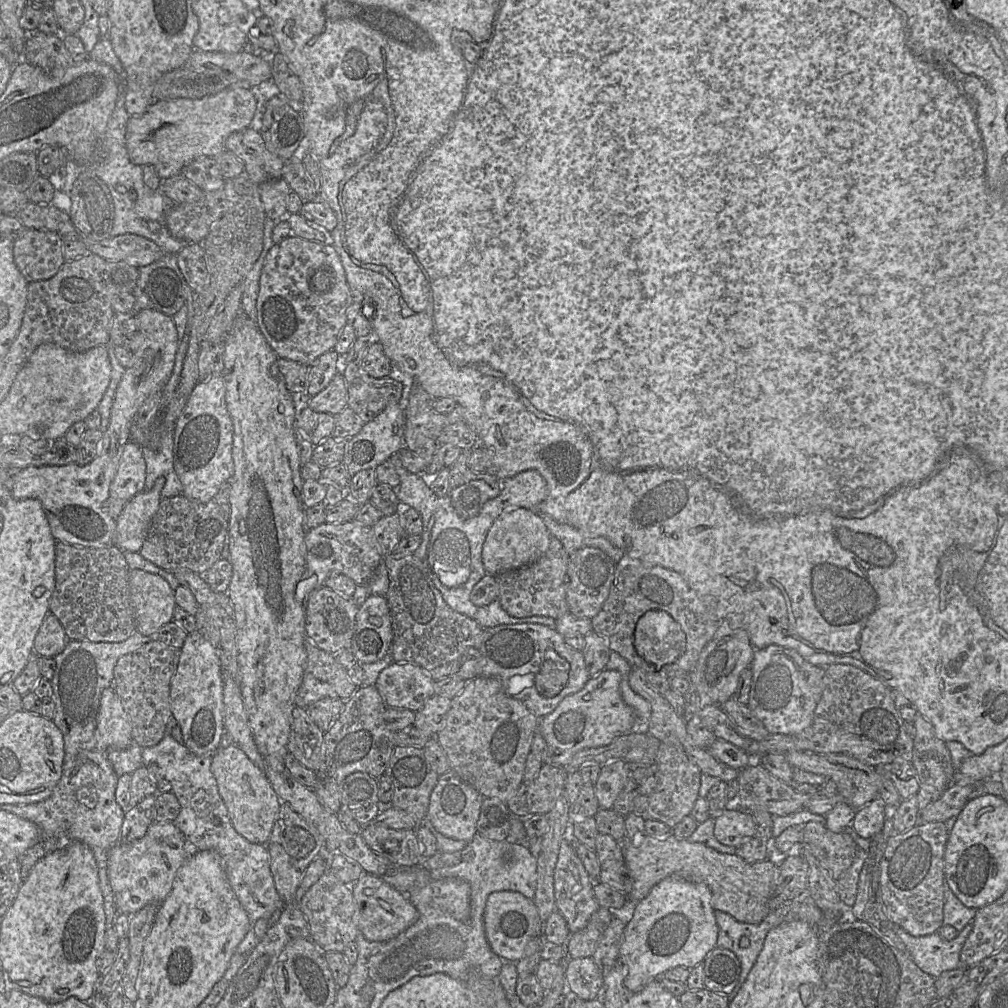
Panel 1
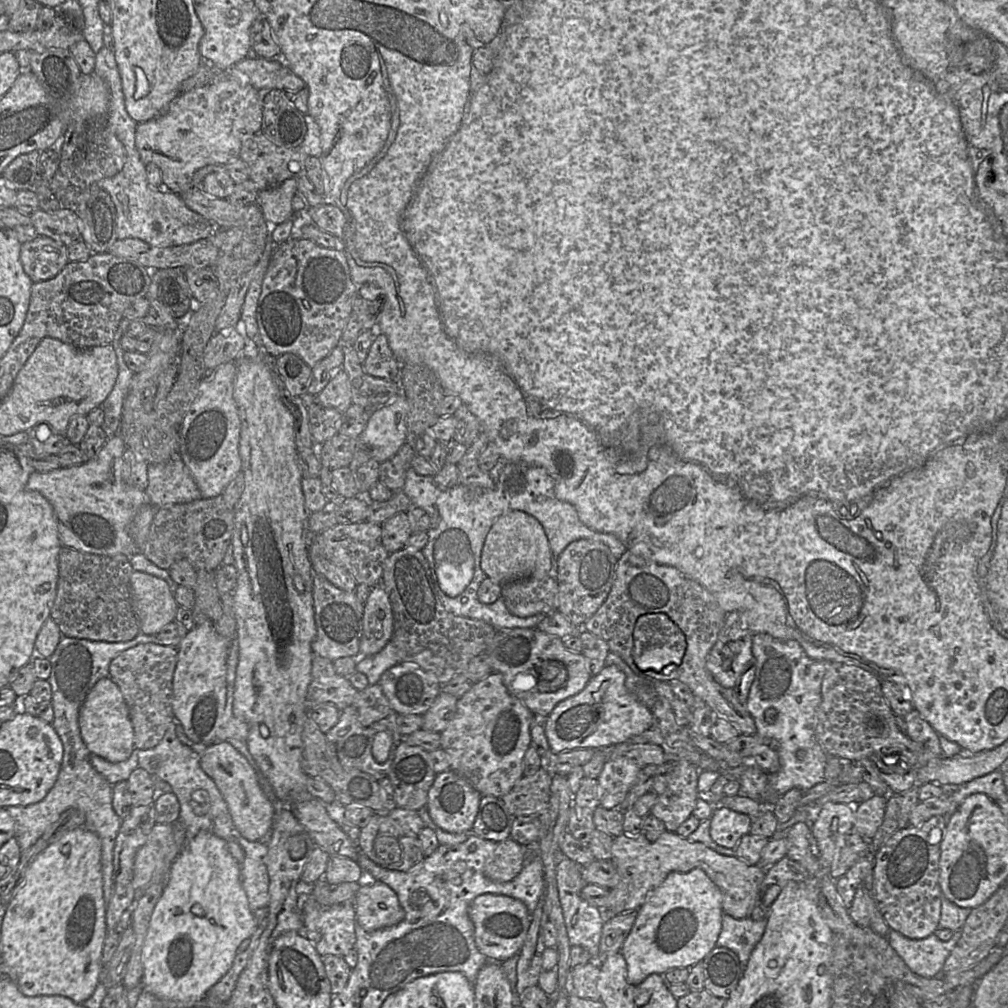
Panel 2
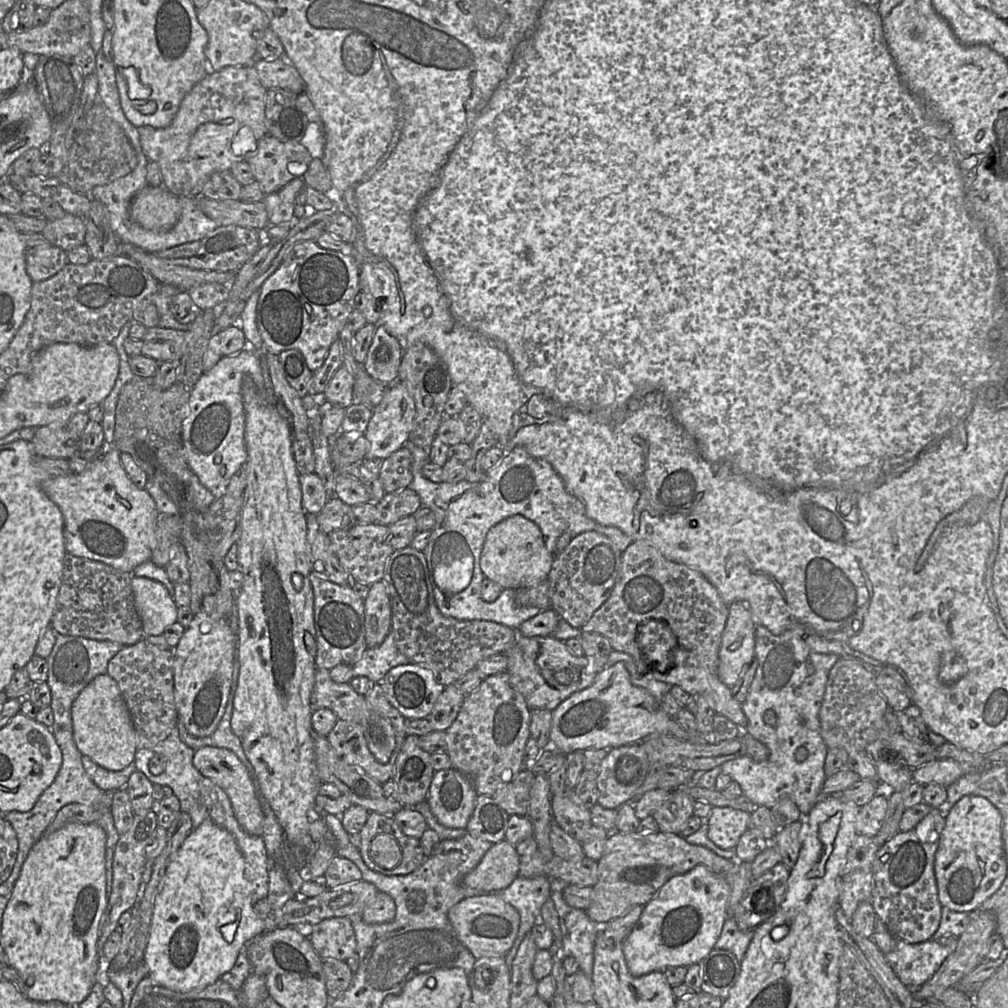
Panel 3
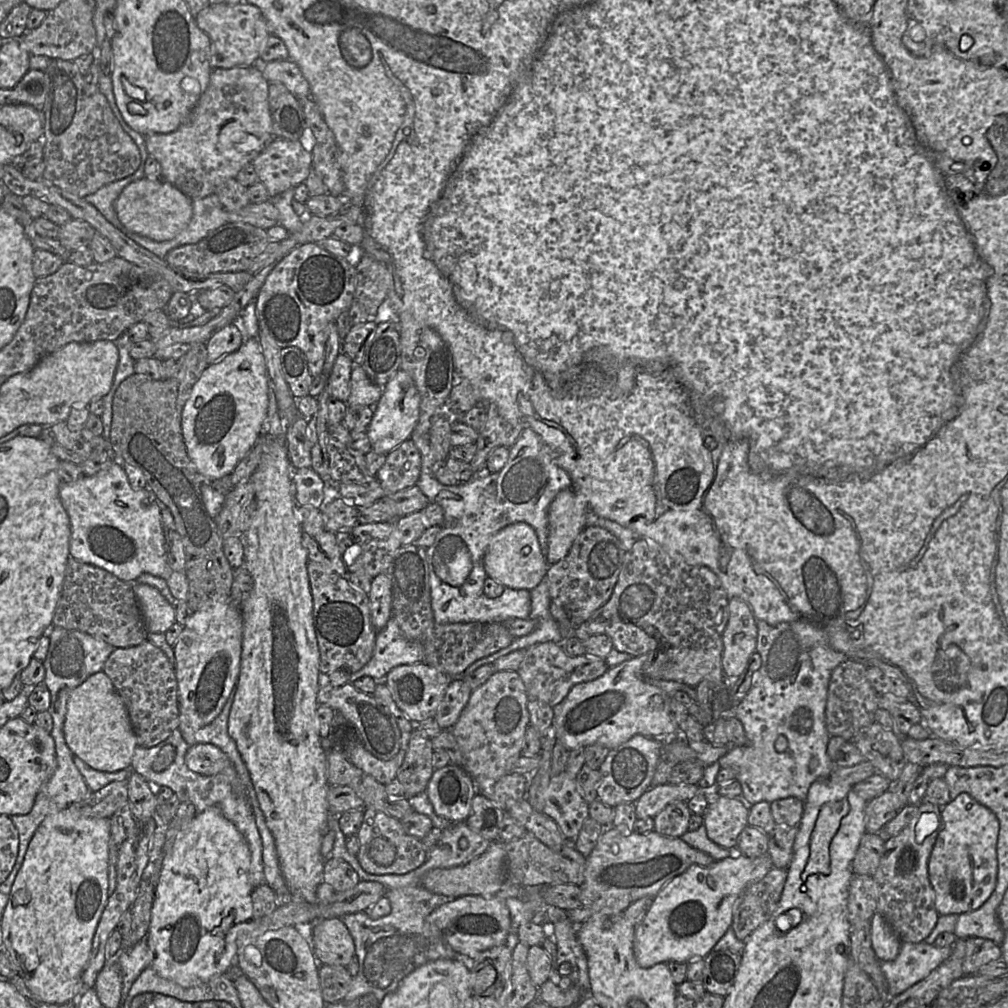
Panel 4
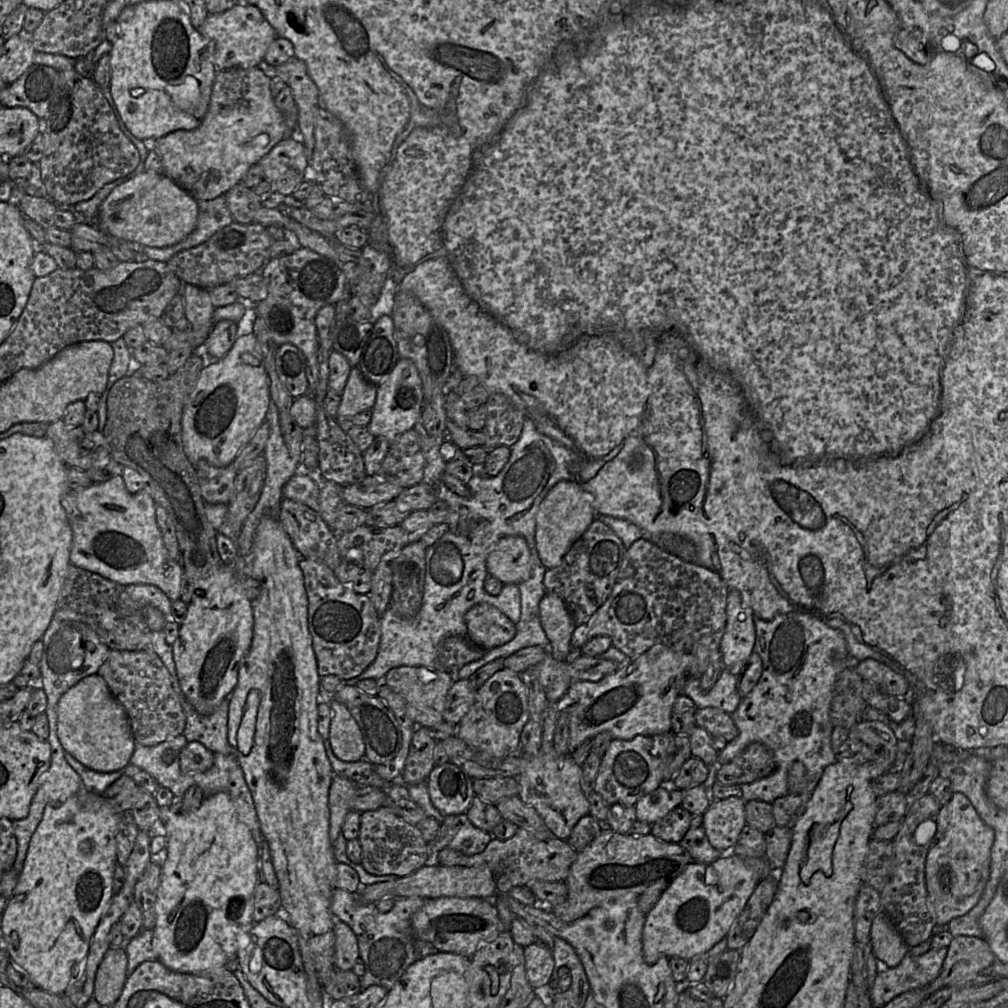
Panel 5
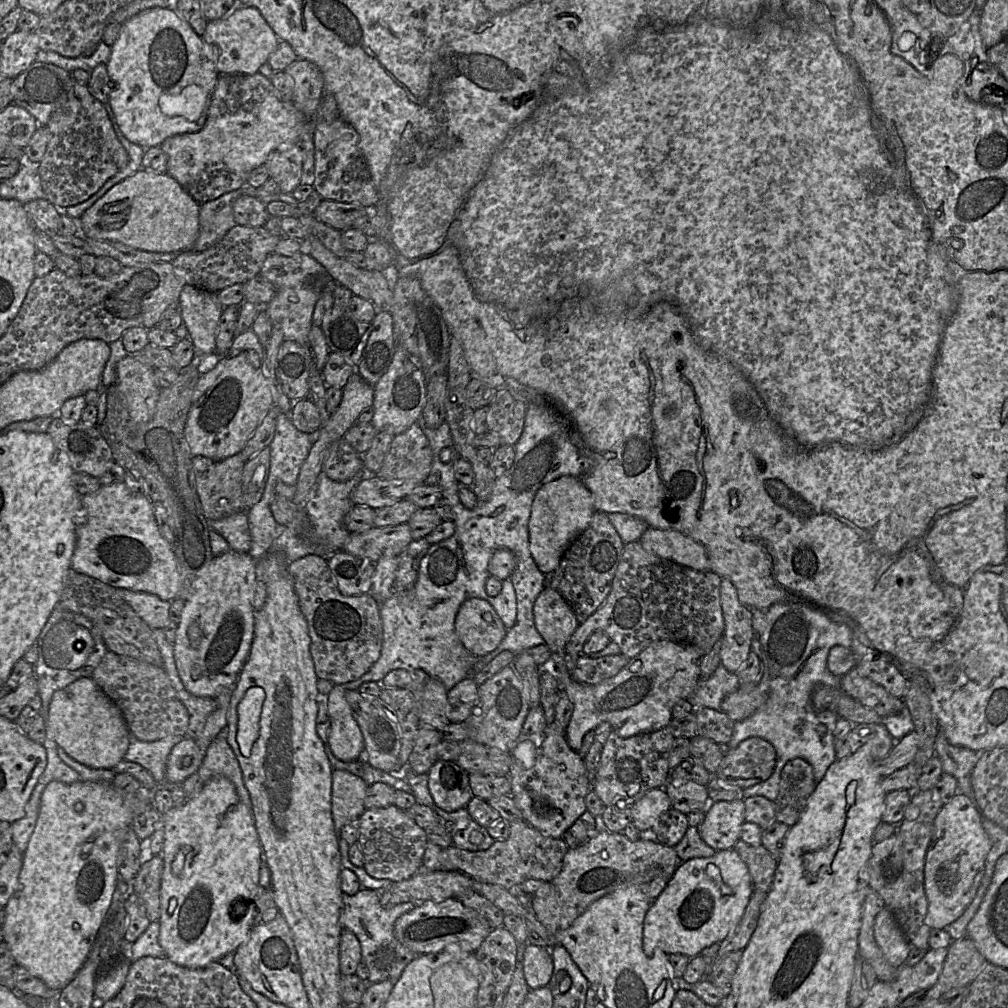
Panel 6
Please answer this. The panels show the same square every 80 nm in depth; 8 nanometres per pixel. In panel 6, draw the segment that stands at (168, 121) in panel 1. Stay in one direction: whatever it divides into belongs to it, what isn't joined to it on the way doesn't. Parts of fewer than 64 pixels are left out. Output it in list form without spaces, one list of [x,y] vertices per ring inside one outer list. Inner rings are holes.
[[[260,72],[253,75],[221,74],[213,90],[203,128],[197,132],[168,137],[160,147],[168,156],[167,173],[201,204],[241,188],[251,171],[263,165],[273,151],[285,145],[299,143],[307,130],[308,122],[292,101],[284,102],[280,99],[271,80]]]

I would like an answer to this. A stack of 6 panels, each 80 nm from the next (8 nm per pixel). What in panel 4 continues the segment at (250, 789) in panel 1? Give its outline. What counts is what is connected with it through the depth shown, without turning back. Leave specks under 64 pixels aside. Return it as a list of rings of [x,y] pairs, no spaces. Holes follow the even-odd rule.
[[[209,743],[190,746],[185,755],[185,763],[193,772],[205,776],[216,775],[226,766],[232,765],[220,748]]]

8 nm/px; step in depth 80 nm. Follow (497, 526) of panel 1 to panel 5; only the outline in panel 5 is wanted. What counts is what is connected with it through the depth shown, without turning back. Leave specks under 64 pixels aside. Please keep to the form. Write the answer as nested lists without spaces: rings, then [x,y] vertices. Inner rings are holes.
[[[519,535],[504,536],[493,546],[486,560],[486,570],[488,576],[498,579],[503,585],[515,584],[518,586],[521,582],[531,577],[531,552],[527,541]]]

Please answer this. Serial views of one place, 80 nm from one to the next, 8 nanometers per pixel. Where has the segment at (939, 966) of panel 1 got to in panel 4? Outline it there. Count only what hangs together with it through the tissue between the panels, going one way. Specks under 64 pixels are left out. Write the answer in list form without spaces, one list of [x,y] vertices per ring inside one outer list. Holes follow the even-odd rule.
[[[902,942],[899,954],[892,961],[880,961],[887,980],[888,996],[893,998],[925,979],[951,954],[952,947],[935,944]]]

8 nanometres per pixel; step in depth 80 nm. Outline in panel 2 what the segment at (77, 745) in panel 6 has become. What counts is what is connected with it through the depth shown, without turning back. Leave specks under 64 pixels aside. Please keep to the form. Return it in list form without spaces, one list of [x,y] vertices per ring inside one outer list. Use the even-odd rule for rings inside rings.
[[[105,677],[91,688],[79,712],[81,737],[92,755],[97,755],[109,762],[127,760],[134,746],[134,729],[129,709],[118,685]]]

